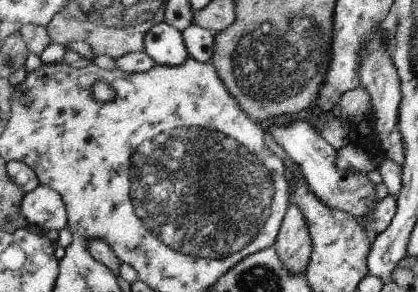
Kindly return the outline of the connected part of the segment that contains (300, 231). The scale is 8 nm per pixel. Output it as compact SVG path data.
M292 203L287 208L273 246L286 269L304 274L312 258L313 241L305 216L296 204Z

